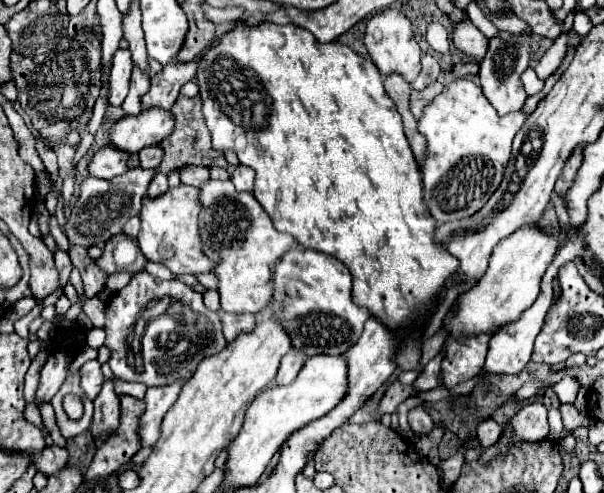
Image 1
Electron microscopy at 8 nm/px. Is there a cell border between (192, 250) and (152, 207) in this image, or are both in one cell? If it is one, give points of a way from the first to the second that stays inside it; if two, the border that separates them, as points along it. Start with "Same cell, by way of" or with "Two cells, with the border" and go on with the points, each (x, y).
Same cell, by way of (191, 252), (182, 239), (170, 227)

